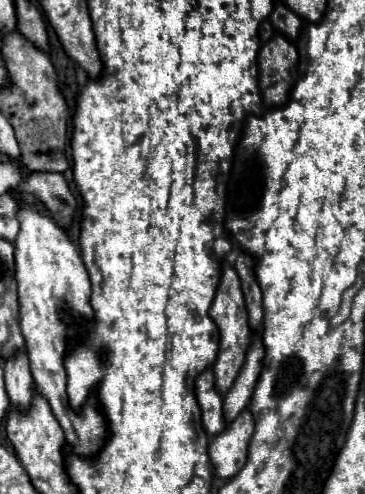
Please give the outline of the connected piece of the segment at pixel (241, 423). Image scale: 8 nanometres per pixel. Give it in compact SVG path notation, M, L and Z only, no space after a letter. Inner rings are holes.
M244 410L222 434L210 442L210 460L220 478L232 478L246 466L246 448L254 434L254 416Z

